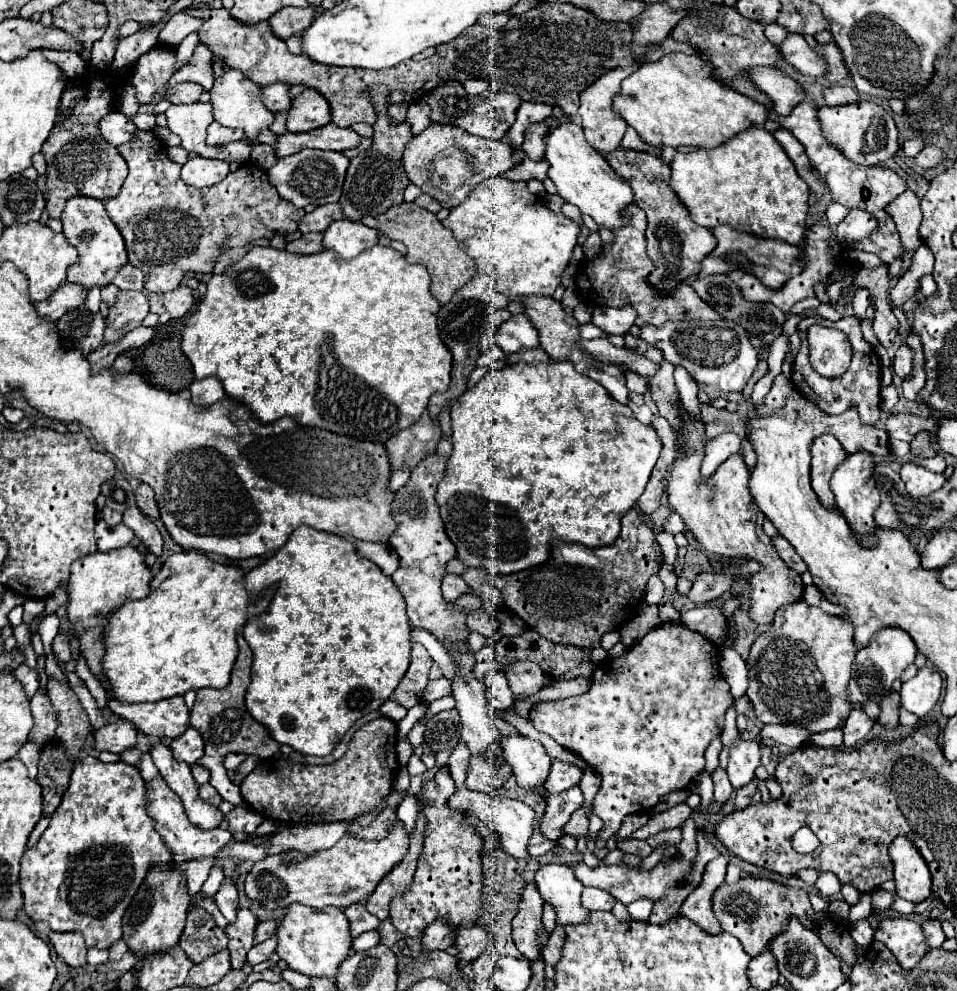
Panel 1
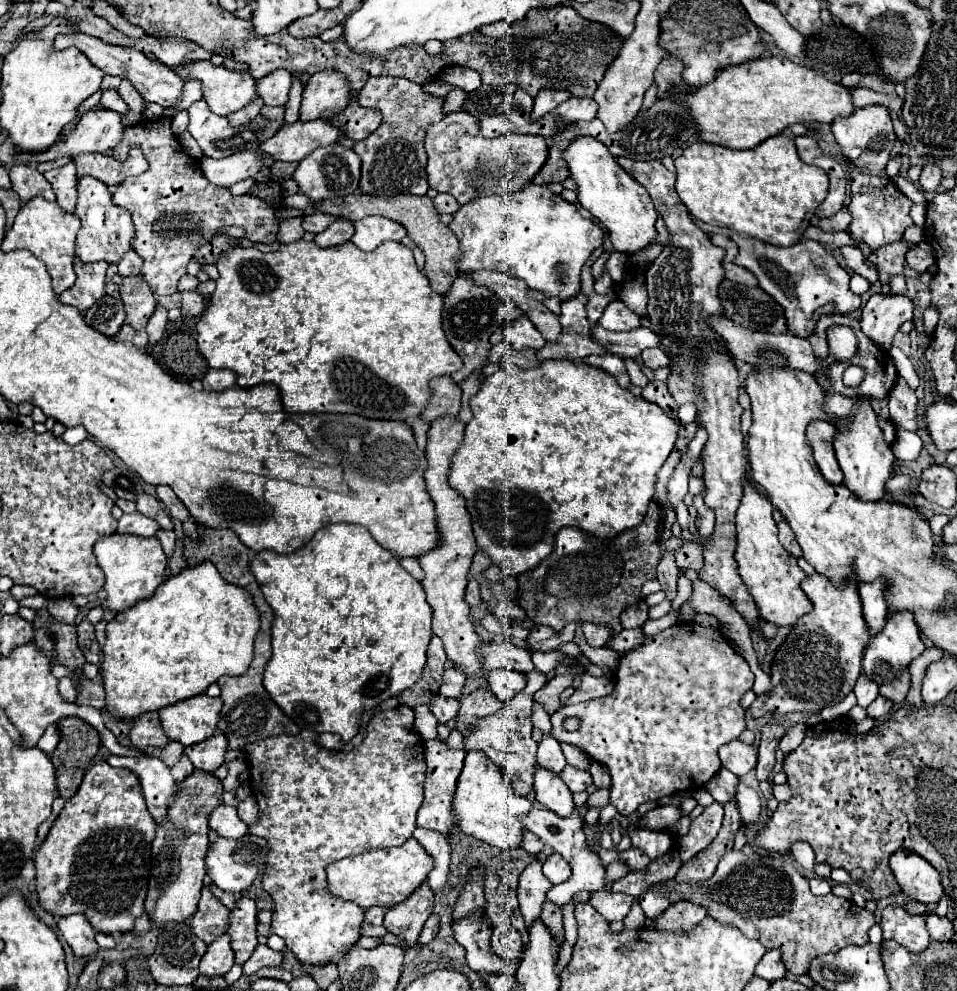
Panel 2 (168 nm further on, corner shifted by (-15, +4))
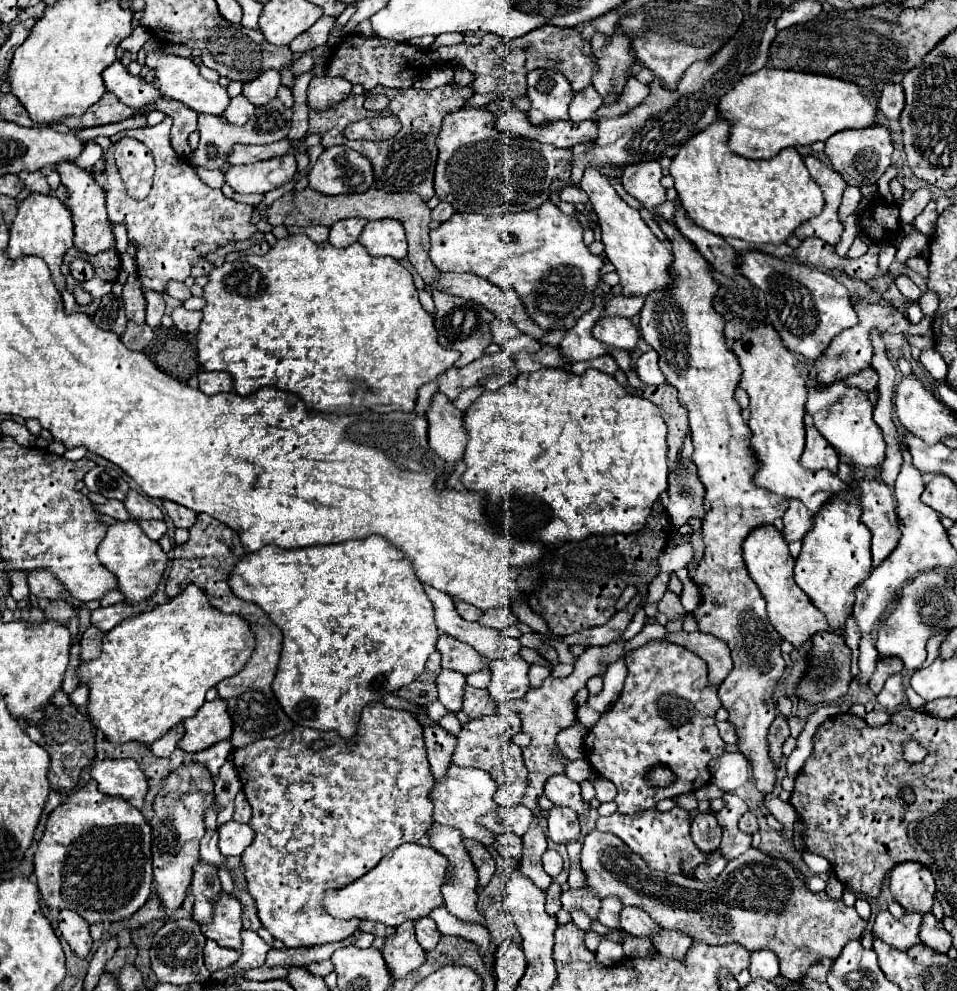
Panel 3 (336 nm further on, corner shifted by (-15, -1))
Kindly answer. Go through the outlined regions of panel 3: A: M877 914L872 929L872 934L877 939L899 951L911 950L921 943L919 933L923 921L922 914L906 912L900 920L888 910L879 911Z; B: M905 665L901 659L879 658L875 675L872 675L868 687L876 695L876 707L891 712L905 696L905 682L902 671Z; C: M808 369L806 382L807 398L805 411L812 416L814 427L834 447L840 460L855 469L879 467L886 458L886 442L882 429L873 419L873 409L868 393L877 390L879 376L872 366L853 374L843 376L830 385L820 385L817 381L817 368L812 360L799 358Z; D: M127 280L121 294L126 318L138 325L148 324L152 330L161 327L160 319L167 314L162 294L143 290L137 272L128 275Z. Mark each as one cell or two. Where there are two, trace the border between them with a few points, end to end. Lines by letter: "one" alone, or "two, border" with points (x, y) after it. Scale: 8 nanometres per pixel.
A: one
B: two, border (900, 674), (894, 674), (883, 685), (877, 696)
C: two, border (840, 381), (862, 390), (866, 394)
D: two, border (144, 290), (145, 307), (145, 323)

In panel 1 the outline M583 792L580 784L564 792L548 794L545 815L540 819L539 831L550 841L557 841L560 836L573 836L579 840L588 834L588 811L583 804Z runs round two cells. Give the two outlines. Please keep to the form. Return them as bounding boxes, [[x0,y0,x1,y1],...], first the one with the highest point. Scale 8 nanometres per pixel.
[[540,784,583,841],[560,807,589,840]]

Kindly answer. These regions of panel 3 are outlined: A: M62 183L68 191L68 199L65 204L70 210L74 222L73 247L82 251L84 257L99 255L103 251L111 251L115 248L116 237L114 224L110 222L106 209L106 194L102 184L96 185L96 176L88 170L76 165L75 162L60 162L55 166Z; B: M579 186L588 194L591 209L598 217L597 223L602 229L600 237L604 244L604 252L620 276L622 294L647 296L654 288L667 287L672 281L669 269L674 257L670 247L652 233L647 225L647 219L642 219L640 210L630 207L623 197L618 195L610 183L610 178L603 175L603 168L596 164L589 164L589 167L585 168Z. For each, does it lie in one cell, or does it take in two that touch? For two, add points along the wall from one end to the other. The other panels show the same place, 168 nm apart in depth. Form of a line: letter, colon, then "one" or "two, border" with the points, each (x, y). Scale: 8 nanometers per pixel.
A: one
B: one

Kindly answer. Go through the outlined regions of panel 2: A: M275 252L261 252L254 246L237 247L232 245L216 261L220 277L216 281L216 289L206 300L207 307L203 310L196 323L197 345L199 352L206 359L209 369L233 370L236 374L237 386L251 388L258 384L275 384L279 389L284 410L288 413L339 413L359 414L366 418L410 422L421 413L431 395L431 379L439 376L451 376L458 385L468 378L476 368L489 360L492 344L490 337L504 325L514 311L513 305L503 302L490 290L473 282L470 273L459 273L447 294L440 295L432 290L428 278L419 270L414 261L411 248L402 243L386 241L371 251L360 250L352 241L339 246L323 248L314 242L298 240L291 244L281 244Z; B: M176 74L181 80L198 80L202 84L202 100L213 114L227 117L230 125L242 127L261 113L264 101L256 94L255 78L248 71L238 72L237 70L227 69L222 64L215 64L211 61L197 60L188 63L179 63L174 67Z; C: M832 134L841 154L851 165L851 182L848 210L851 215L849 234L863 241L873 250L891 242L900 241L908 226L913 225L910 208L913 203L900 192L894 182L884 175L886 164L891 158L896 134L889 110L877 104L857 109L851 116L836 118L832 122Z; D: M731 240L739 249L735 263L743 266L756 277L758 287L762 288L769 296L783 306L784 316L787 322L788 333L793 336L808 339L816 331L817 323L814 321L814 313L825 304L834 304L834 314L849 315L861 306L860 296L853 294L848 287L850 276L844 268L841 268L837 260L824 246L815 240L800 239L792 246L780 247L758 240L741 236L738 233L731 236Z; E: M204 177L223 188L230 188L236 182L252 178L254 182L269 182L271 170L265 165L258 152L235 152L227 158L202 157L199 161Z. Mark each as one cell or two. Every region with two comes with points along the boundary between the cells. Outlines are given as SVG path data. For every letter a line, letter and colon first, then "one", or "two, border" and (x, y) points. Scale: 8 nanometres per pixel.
A: two, border (443, 295), (441, 328), (462, 363), (462, 367), (450, 375)
B: two, border (259, 97), (249, 101), (242, 108), (230, 113), (227, 117)
C: two, border (851, 165), (853, 164), (868, 174), (883, 174)
D: one
E: one

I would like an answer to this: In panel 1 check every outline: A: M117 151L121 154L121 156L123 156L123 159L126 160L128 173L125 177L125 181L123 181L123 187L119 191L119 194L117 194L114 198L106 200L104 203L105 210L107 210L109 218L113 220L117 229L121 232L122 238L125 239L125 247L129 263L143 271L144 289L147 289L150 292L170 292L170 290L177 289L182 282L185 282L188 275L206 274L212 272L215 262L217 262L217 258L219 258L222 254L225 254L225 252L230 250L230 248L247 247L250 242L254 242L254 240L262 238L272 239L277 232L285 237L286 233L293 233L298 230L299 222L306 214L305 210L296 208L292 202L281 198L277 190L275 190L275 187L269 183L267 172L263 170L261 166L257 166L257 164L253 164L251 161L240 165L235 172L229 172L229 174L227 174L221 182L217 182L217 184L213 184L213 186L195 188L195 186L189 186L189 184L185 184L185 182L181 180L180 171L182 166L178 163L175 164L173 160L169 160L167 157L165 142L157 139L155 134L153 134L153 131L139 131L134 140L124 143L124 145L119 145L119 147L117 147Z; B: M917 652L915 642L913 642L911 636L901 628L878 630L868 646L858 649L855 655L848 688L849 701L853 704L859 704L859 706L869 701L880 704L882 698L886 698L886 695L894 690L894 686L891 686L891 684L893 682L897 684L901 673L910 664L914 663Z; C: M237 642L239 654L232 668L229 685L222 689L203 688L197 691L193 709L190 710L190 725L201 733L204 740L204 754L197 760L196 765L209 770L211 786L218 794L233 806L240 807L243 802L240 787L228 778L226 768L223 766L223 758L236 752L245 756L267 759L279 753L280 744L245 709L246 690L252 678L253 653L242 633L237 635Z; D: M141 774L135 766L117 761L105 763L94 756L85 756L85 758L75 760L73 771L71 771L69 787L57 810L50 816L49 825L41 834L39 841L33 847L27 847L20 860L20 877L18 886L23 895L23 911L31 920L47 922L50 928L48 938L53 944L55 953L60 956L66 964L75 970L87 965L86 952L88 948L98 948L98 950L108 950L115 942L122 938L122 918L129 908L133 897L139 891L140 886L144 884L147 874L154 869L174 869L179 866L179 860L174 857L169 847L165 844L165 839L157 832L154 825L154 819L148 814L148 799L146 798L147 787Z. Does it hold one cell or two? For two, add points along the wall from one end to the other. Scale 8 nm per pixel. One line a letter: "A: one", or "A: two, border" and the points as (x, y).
A: one
B: one
C: one
D: two, border (51, 931), (78, 931), (88, 947)

